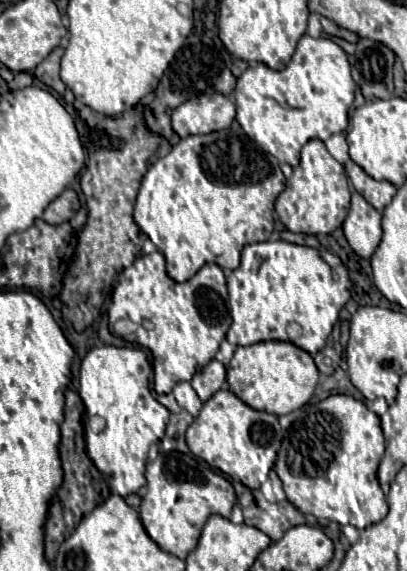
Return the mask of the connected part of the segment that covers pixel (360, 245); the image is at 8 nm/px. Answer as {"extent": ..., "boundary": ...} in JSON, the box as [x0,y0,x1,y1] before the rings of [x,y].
{"extent":[343,190,381,260],"boundary":[[[355,190],[351,192],[351,208],[343,222],[343,232],[359,258],[369,260],[381,242],[381,214]]]}

